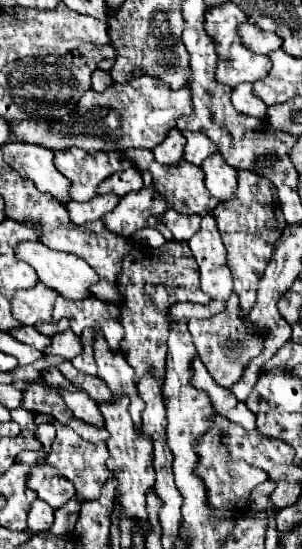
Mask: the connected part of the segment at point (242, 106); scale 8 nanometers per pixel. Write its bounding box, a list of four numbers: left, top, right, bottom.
[232,84,266,118]

